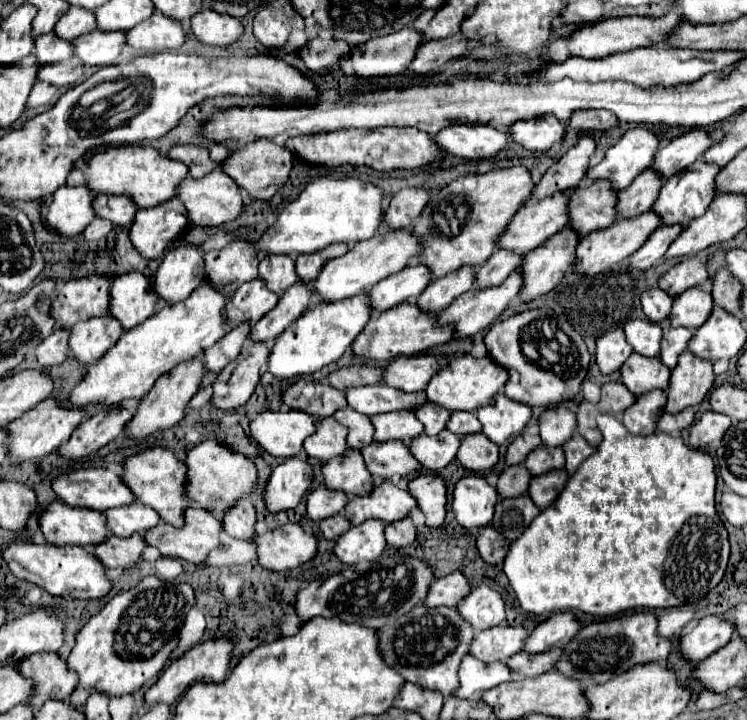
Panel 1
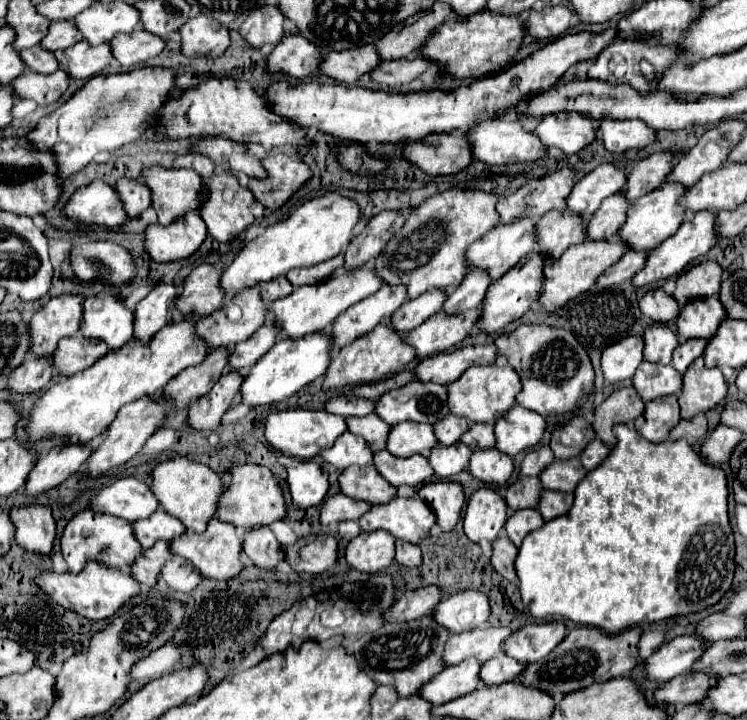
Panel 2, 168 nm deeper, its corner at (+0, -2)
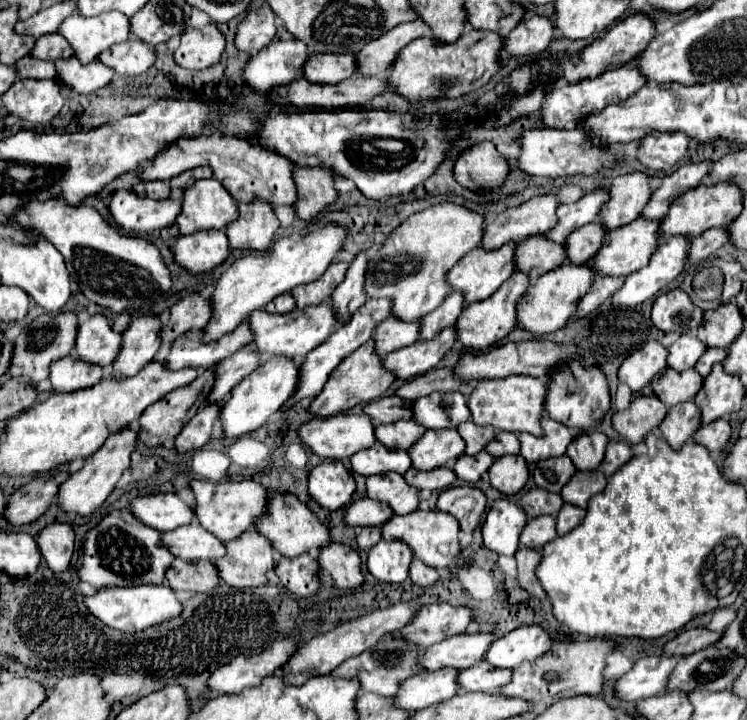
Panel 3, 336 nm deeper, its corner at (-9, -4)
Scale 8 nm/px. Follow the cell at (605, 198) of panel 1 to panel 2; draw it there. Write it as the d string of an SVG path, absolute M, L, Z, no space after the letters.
M547 212L535 224L539 254L547 260L557 260L569 246L585 242L581 232L585 220L583 216L569 216L569 212Z

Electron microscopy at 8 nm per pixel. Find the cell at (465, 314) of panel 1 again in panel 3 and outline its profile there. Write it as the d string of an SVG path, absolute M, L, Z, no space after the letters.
M446 328L436 338L426 342L414 342L410 346L404 346L402 350L394 350L384 356L384 368L392 370L396 378L408 380L418 374L426 374L428 370L436 368L438 362L454 348L454 342L458 342L458 328Z

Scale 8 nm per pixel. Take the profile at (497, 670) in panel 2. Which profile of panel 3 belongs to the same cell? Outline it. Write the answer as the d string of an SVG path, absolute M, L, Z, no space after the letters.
M478 662L472 668L466 668L458 676L458 684L462 690L472 692L492 692L498 686L506 686L510 682L510 670L488 666L486 662Z

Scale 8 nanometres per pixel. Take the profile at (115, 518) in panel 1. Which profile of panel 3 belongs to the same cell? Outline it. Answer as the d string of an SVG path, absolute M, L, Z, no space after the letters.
M196 520L190 522L190 526L178 526L178 530L162 532L160 542L182 560L216 560L226 552L222 542Z

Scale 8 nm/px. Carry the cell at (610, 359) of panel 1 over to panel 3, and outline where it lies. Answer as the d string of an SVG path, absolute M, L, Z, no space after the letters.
M650 340L642 348L634 350L618 368L620 382L628 384L632 392L642 390L662 368L666 368L666 348Z

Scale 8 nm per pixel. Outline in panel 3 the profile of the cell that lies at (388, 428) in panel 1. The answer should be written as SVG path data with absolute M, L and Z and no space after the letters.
M426 430L420 442L410 446L408 454L416 470L432 470L452 464L464 452L464 440L456 430Z

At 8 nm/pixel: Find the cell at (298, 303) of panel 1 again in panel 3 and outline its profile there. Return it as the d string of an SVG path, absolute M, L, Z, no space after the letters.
M242 348L236 354L224 358L216 366L216 384L208 396L208 402L222 402L234 386L238 386L250 372L254 372L260 366L258 354L250 354L250 350Z

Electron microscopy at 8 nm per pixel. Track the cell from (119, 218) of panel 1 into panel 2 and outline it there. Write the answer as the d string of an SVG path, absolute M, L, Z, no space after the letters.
M121 178L115 184L115 190L119 192L119 196L125 204L125 210L129 212L131 218L137 218L145 208L151 206L151 190L141 180Z

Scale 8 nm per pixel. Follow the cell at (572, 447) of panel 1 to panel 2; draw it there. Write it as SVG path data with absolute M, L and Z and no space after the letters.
M595 438L583 452L581 452L581 464L585 464L585 468L587 470L593 470L593 468L597 468L605 458L607 458L607 454L609 454L609 446L607 444L603 444L599 438Z

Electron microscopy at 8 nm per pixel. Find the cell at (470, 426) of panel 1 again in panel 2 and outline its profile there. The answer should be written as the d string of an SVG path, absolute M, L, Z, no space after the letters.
M473 424L469 432L465 432L465 440L461 440L473 450L487 450L495 448L495 432L493 424Z

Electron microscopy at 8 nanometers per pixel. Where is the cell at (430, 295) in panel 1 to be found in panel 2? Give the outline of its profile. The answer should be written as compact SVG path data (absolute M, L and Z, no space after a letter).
M427 292L417 300L409 300L407 304L401 304L401 308L397 308L389 318L391 328L403 334L421 326L429 316L437 312L437 308L441 308L441 300L445 300L441 292Z

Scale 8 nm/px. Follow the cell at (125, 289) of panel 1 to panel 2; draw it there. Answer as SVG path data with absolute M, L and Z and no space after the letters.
M115 294L91 296L83 302L83 320L77 334L101 340L109 350L119 350L133 338L133 314Z

